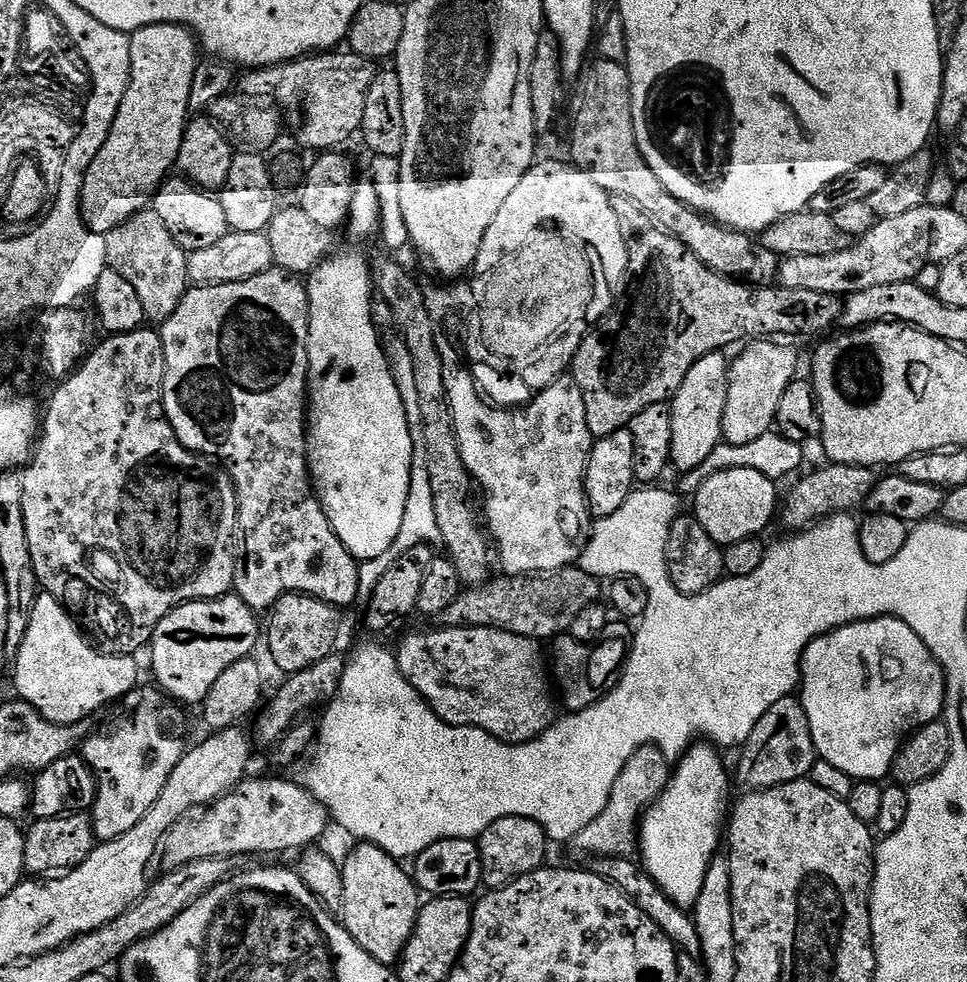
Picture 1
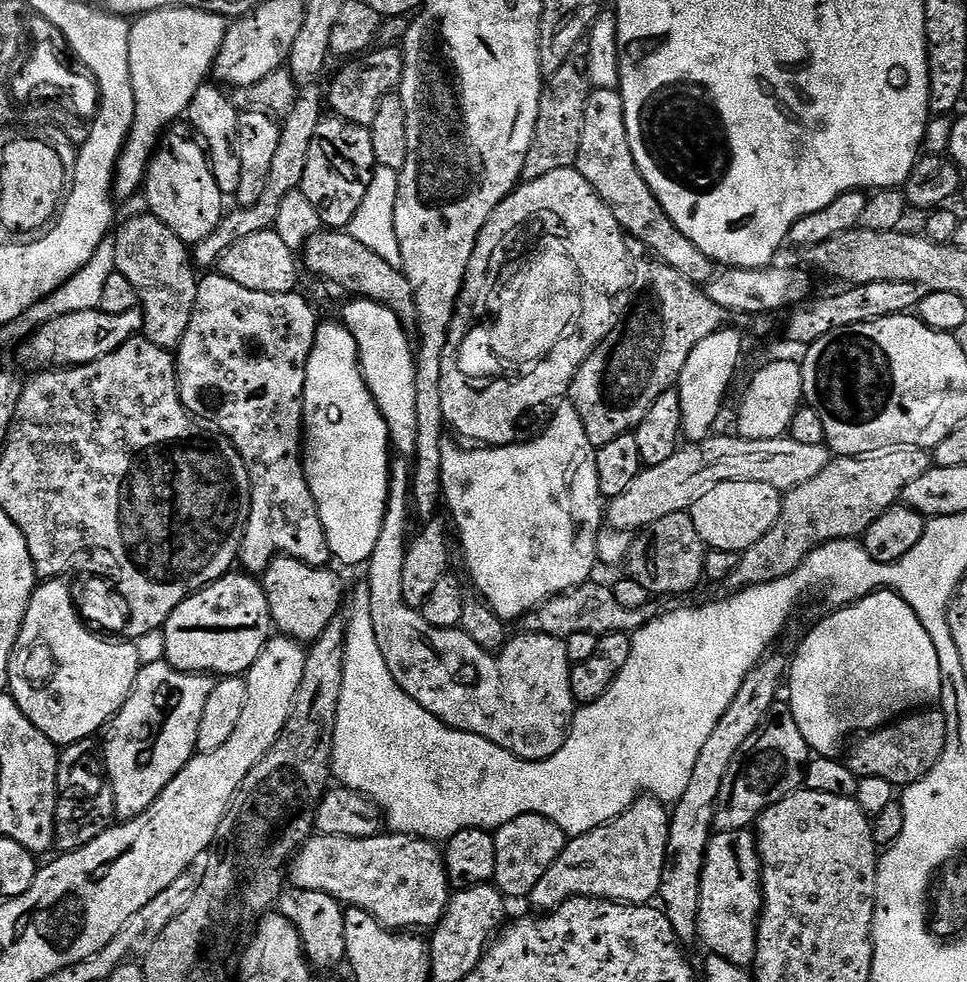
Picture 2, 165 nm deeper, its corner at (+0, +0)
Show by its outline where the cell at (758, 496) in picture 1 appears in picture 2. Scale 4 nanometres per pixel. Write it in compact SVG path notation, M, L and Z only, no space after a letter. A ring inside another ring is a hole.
M722 482L714 486L714 490L706 490L698 502L690 510L694 527L702 538L702 542L709 549L730 550L731 552L743 553L754 542L758 542L778 522L780 513L780 501L782 493L774 486L766 486L766 482Z

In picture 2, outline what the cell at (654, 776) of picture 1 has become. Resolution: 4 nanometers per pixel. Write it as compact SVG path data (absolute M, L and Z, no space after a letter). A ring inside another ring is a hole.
M644 794L610 823L598 826L581 836L571 837L565 843L562 854L558 854L558 858L550 866L550 870L542 874L538 886L534 886L530 897L530 903L536 907L533 909L551 910L575 896L590 896L593 900L615 900L618 904L651 905L660 895L669 819L670 812L666 805L655 796Z

